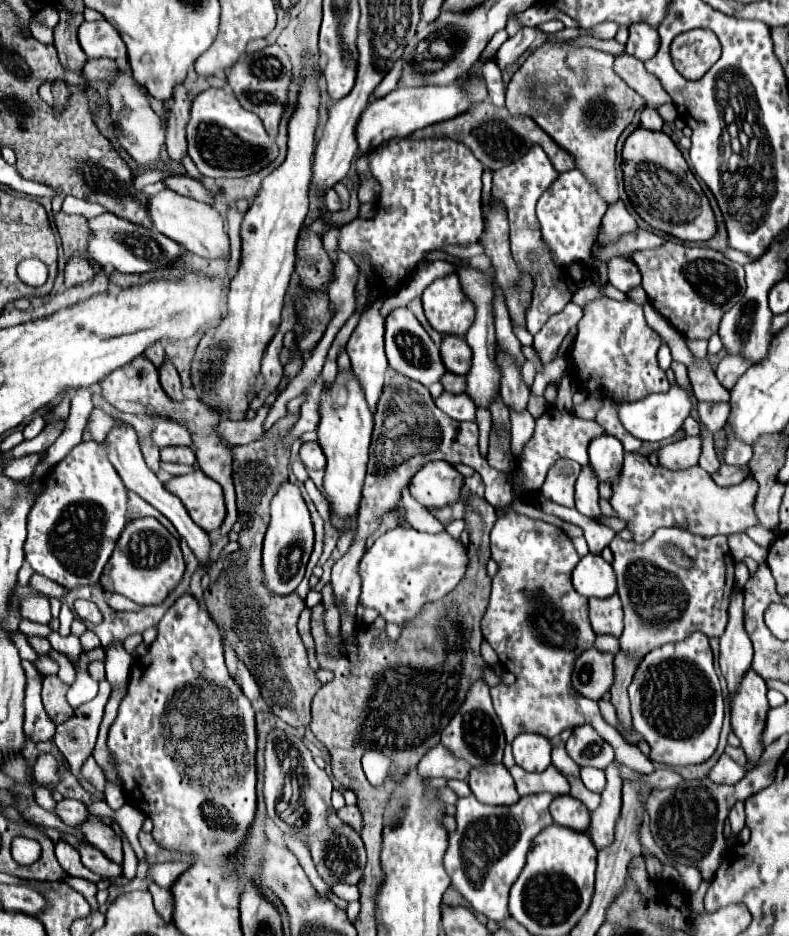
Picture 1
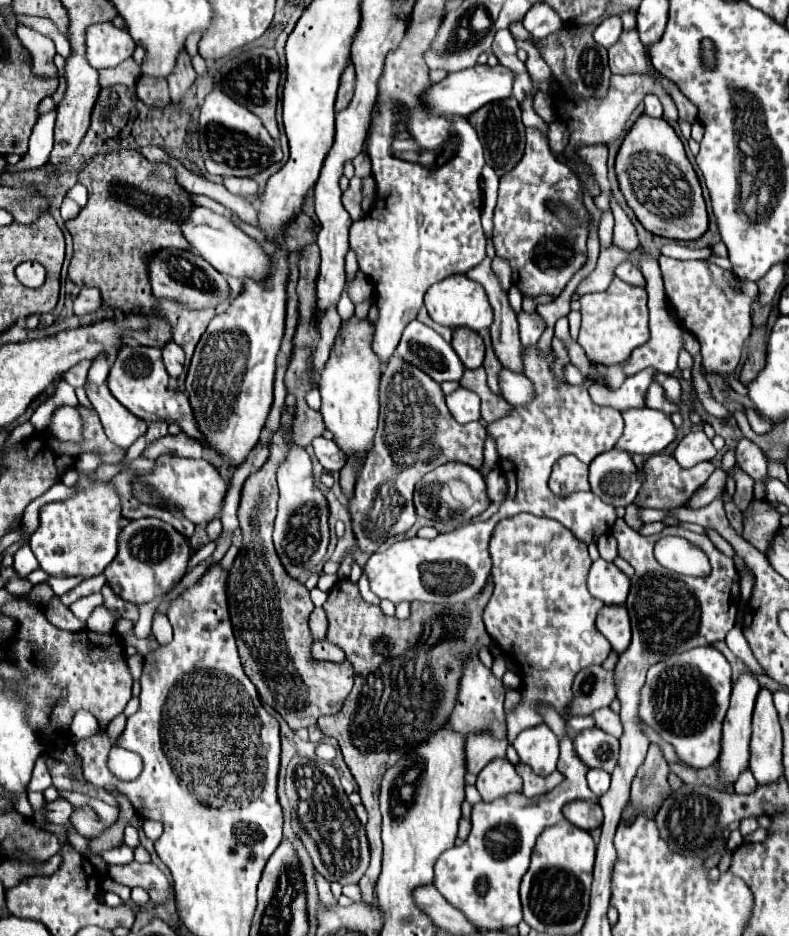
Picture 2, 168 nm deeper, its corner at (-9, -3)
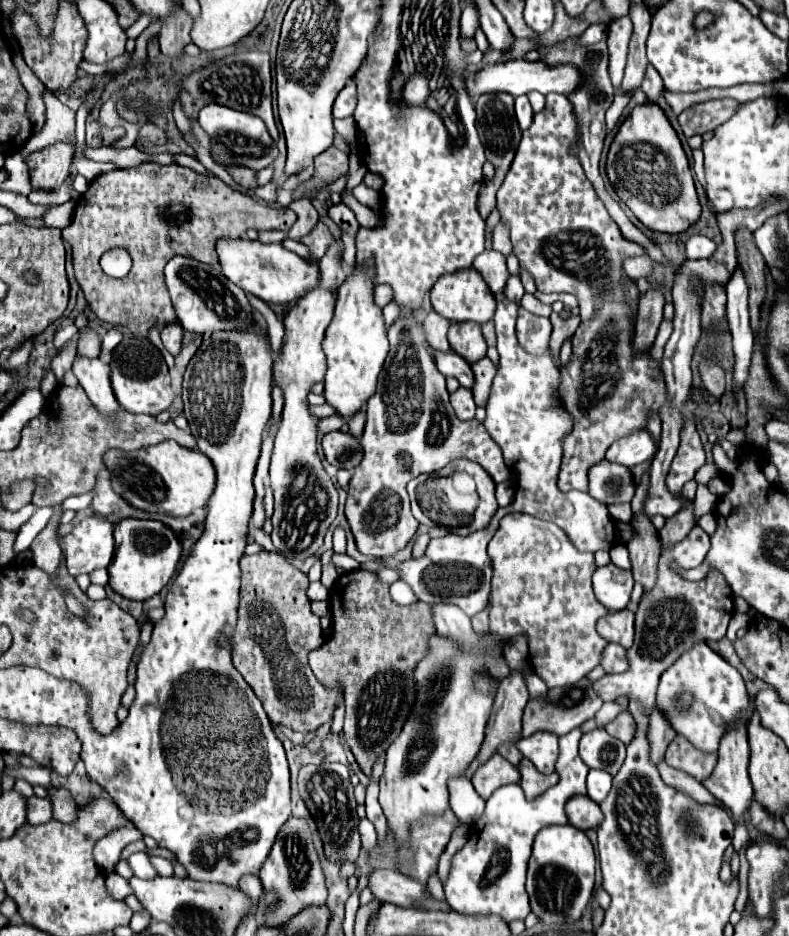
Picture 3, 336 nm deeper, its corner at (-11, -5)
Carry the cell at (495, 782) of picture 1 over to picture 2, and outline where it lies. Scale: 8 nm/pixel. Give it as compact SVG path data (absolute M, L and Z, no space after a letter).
M494 759L478 773L476 789L484 801L494 801L498 797L522 793L522 779L508 759Z

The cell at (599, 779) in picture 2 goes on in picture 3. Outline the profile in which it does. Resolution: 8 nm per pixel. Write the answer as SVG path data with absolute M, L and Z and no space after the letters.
M590 769L588 773L588 781L586 781L586 787L588 787L588 797L594 799L596 803L604 801L604 797L608 795L610 791L610 785L612 785L612 777L608 773L600 773L596 769Z

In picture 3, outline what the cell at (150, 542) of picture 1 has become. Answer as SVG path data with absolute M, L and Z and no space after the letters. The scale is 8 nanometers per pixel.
M124 519L114 525L116 539L116 557L108 565L110 587L126 599L146 601L172 579L176 565L182 555L182 547L170 527L160 521L142 521L142 519Z

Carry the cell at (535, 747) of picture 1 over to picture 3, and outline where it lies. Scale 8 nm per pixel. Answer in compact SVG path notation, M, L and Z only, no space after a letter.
M534 733L532 737L524 737L516 743L524 757L528 757L536 769L544 775L554 771L554 763L558 759L558 737L552 733Z

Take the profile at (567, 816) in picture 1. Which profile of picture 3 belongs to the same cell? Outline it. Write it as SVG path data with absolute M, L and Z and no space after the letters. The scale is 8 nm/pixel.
M572 795L566 803L566 817L568 823L580 831L594 829L602 821L602 813L598 803L594 803L586 795Z

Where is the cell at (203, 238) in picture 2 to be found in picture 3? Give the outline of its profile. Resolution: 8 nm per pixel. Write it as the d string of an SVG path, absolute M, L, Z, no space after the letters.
M224 239L218 243L218 257L222 265L222 273L240 289L246 293L256 295L258 299L266 303L280 303L286 305L290 301L296 301L304 297L308 291L316 289L320 283L320 267L316 263L310 263L296 253L284 249L278 243L266 245L260 241L250 239Z

